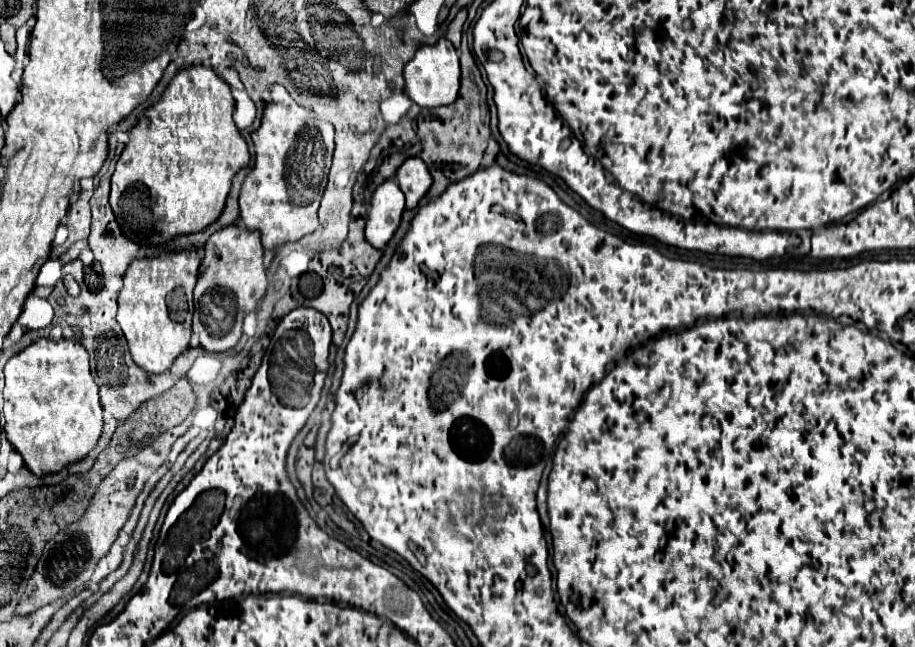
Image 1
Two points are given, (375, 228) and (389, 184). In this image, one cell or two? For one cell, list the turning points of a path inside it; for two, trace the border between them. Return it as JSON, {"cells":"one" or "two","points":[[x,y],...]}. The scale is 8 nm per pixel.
{"cells":"one","points":[[383,206]]}

